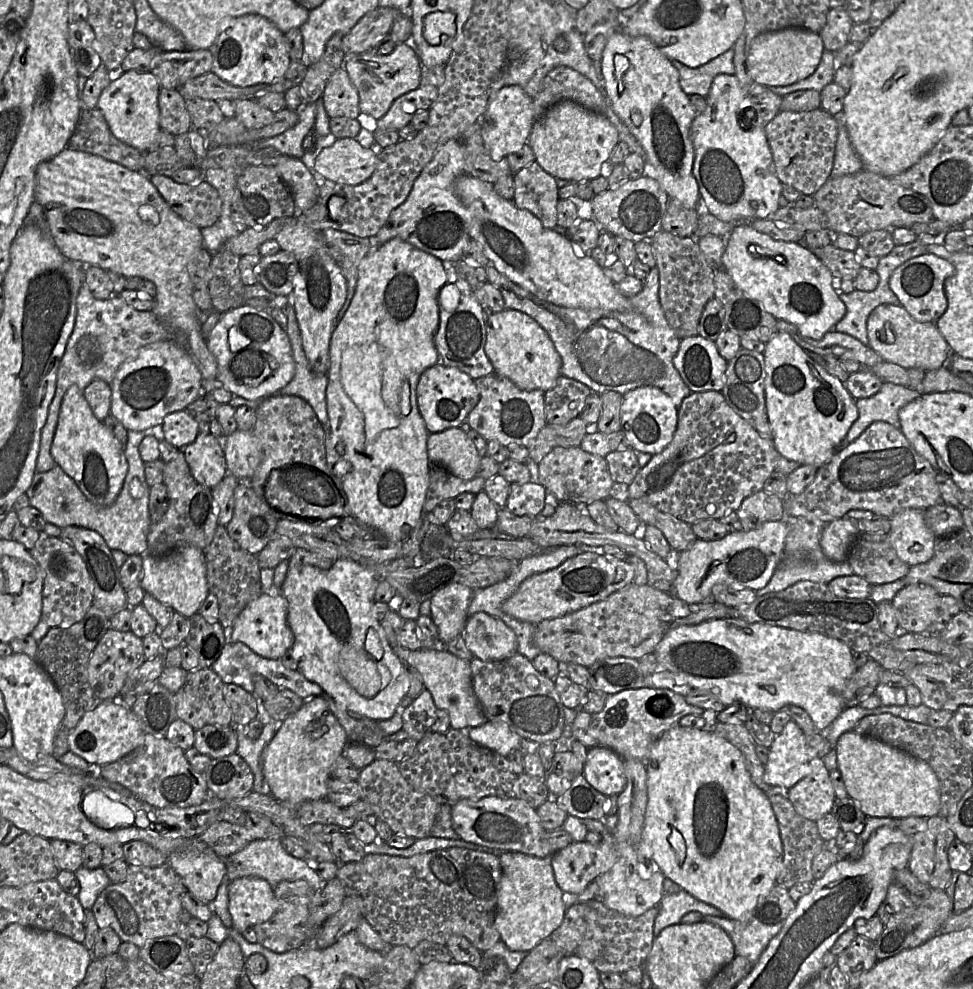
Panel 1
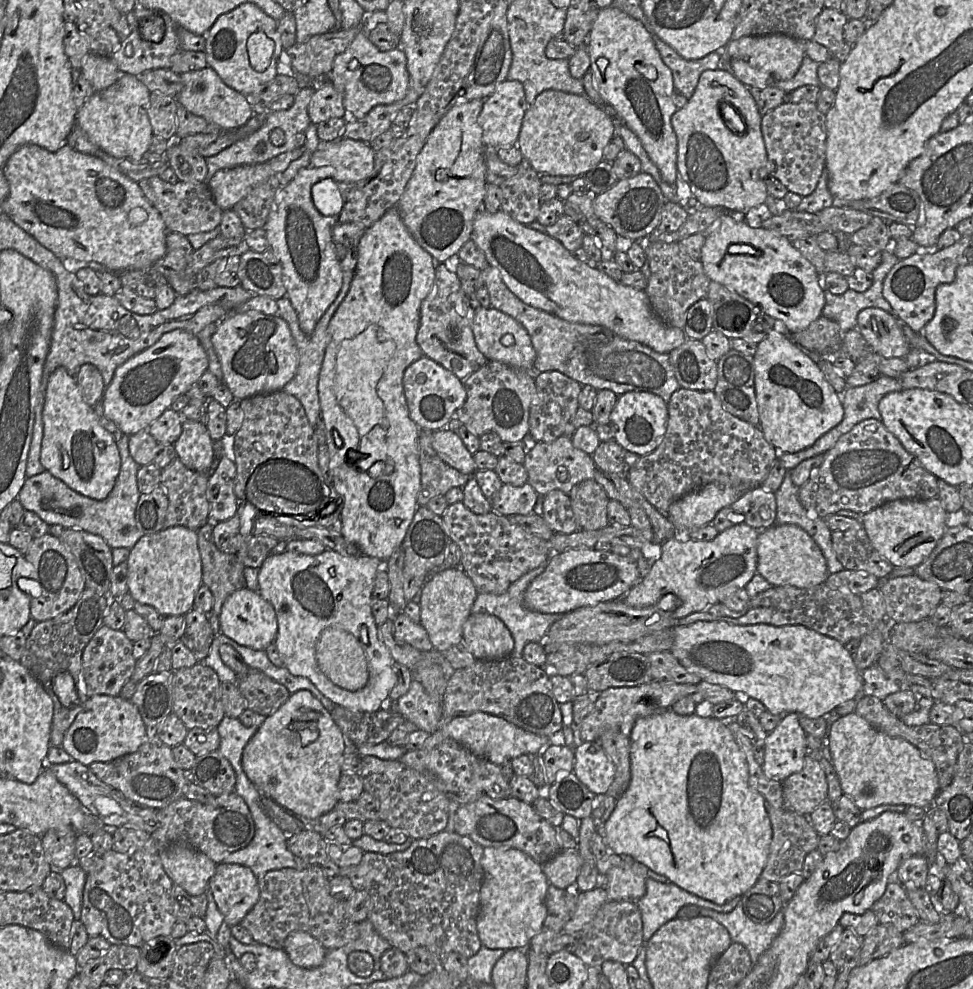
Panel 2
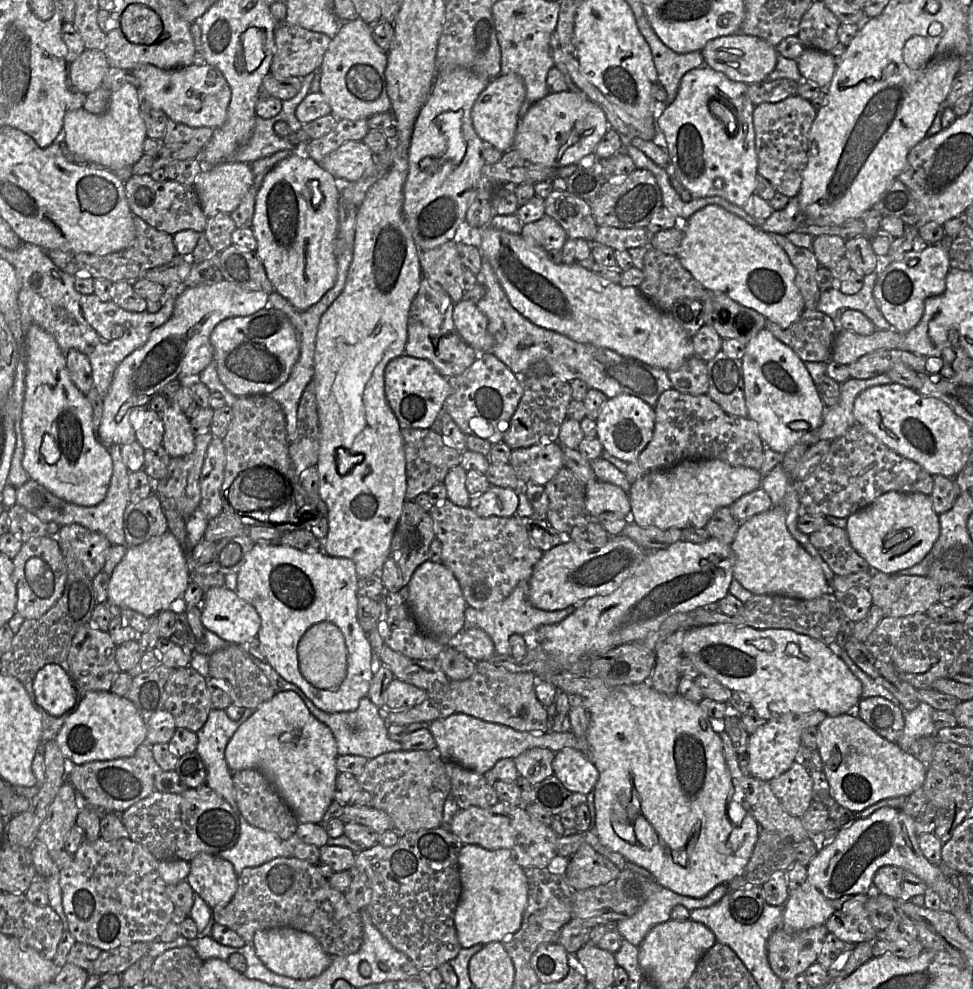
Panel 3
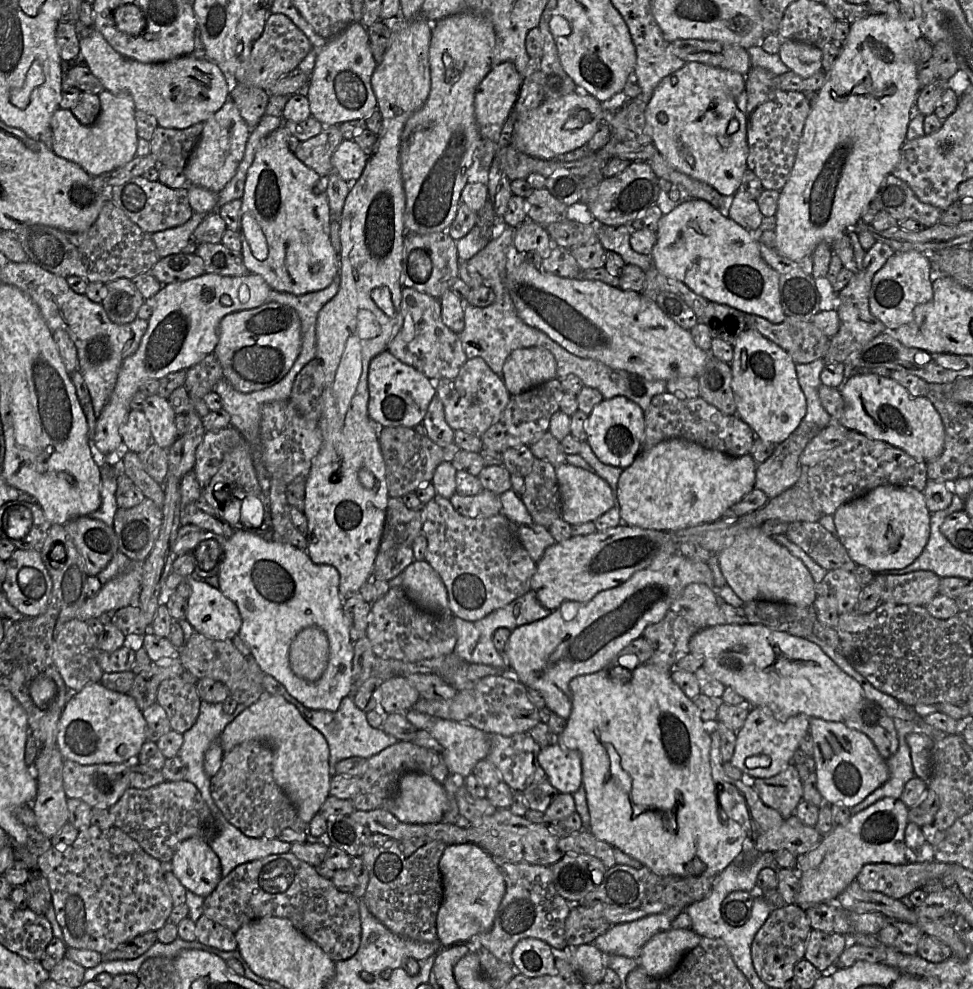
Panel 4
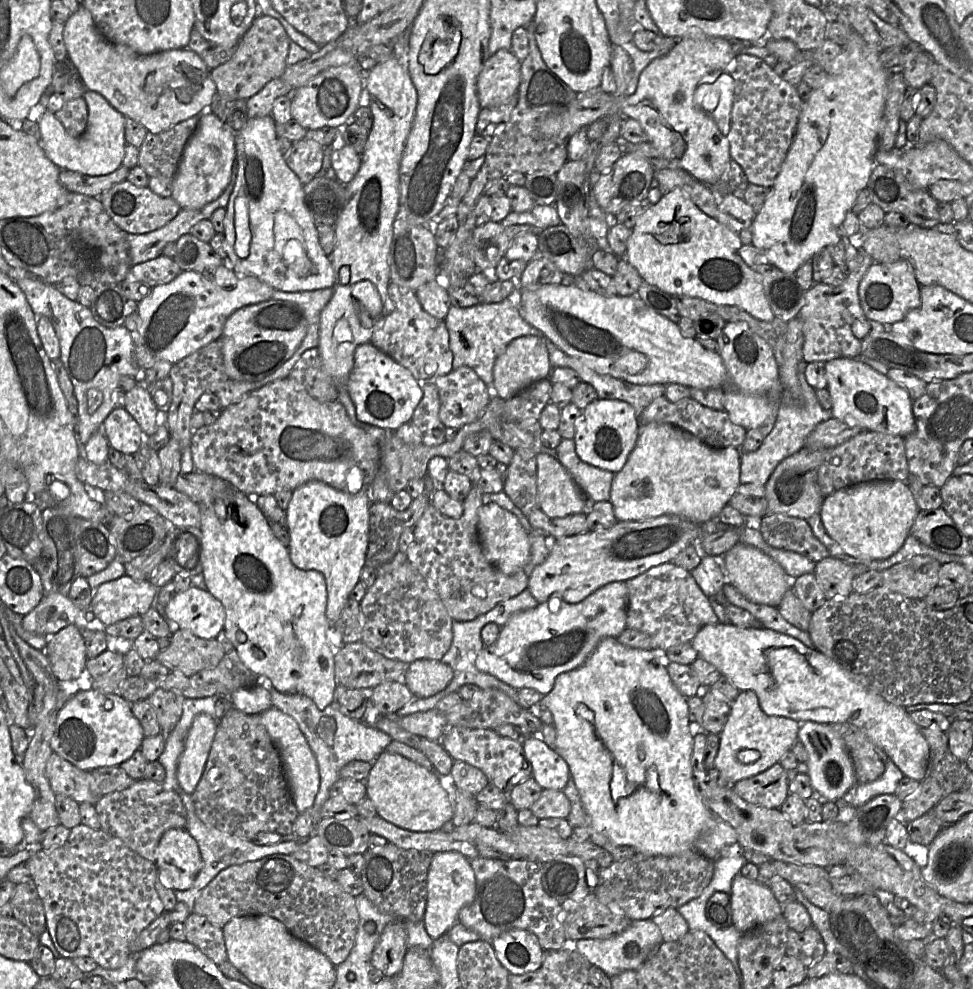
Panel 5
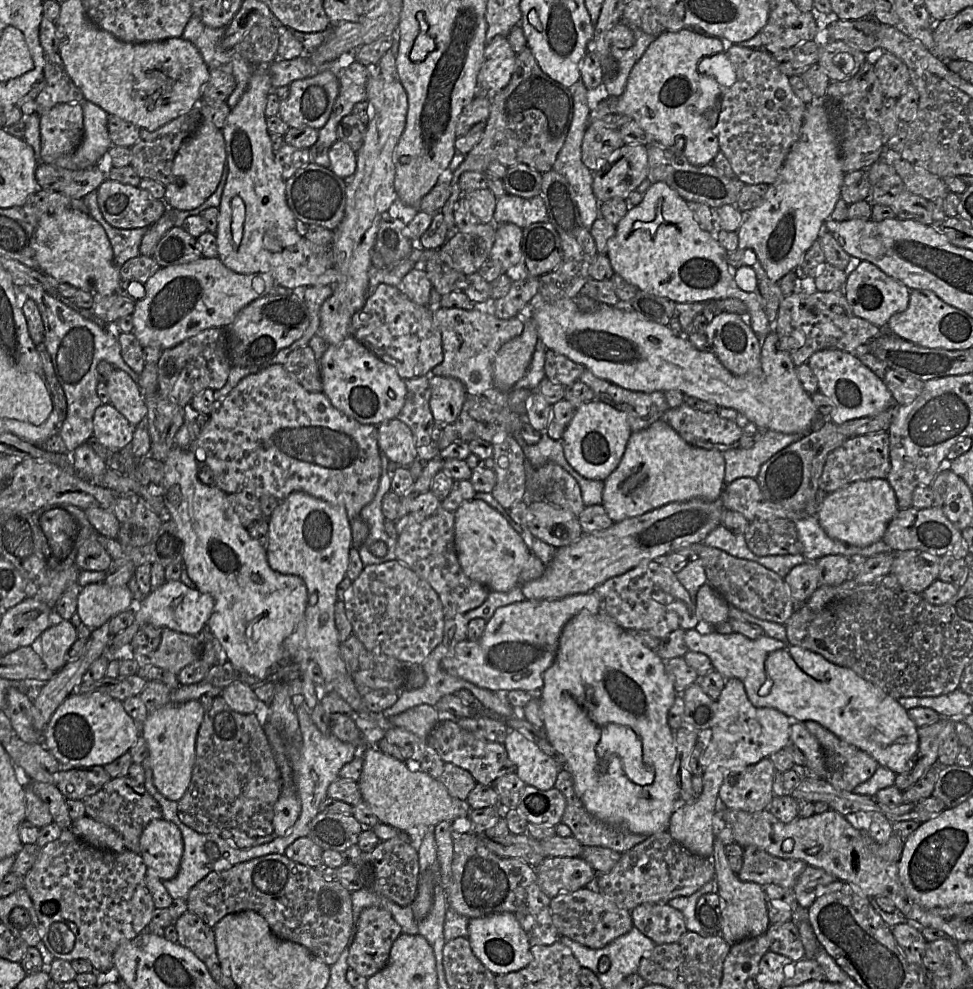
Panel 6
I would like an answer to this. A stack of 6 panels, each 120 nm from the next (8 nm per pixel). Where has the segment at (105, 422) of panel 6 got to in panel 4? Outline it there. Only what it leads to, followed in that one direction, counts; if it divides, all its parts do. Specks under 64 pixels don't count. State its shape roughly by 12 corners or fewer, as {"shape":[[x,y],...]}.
{"shape":[[129,411],[120,427],[125,450],[139,453],[152,442],[150,423]]}

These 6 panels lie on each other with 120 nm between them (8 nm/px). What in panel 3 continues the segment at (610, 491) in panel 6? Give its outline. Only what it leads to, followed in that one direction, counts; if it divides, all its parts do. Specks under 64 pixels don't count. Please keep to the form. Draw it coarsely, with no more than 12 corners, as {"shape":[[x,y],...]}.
{"shape":[[682,461],[631,483],[629,520],[705,528],[759,470]]}

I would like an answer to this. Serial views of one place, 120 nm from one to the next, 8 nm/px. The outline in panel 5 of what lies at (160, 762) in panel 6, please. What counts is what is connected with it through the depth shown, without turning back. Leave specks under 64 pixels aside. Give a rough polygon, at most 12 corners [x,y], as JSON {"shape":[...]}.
{"shape":[[205,713],[193,719],[176,771],[187,794],[203,774],[217,730]]}

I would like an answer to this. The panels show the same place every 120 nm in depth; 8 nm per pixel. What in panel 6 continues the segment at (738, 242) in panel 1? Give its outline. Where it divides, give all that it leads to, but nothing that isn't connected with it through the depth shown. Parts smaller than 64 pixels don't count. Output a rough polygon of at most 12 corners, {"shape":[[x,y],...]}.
{"shape":[[654,182],[609,239],[614,273],[677,303],[741,300],[728,251]]}

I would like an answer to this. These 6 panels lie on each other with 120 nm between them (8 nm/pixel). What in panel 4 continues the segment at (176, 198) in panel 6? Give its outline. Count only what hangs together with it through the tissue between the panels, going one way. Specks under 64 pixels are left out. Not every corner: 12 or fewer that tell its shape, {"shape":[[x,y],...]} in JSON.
{"shape":[[229,98],[204,122],[184,167],[216,193],[236,174],[251,128]]}

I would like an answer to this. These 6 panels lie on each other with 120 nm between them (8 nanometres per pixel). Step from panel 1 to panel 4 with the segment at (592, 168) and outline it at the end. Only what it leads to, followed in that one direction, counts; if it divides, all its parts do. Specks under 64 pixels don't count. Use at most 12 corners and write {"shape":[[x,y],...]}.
{"shape":[[578,87],[514,123],[511,143],[558,160],[585,145],[602,103]]}

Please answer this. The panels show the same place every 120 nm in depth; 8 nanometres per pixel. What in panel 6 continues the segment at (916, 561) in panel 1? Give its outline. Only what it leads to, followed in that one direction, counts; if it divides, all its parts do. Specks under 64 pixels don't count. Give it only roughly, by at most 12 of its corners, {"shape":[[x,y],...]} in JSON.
{"shape":[[886,479],[827,493],[816,517],[833,539],[882,540],[899,508]]}

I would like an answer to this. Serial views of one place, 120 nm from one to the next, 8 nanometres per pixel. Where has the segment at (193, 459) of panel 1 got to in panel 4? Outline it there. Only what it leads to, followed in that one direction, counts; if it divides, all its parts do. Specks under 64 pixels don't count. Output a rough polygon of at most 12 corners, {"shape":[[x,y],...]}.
{"shape":[[156,394],[142,412],[152,442],[167,450],[178,437],[173,408]]}

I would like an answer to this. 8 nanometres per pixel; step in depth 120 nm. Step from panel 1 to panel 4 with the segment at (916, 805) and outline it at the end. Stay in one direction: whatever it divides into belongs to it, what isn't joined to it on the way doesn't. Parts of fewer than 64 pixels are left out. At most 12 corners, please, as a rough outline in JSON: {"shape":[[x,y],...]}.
{"shape":[[810,718],[817,787],[852,808],[889,779],[844,722]]}

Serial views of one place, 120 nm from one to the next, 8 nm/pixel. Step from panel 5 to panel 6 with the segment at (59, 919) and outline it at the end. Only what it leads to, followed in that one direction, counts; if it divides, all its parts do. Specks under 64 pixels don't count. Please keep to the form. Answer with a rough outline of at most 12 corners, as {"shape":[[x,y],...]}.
{"shape":[[63,829],[23,877],[55,959],[114,967],[156,909],[140,854]]}

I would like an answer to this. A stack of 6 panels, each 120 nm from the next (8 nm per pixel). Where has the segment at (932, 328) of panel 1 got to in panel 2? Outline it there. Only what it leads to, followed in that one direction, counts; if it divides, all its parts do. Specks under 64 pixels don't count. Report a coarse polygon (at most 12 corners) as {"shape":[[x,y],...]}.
{"shape":[[865,308],[856,328],[873,351],[905,358],[910,350],[897,317]]}

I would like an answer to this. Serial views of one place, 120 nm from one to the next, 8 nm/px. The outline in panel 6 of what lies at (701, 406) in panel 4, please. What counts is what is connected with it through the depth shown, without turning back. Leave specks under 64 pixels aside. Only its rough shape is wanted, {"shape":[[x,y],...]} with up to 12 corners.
{"shape":[[683,403],[663,419],[693,446],[740,446],[742,428]]}

